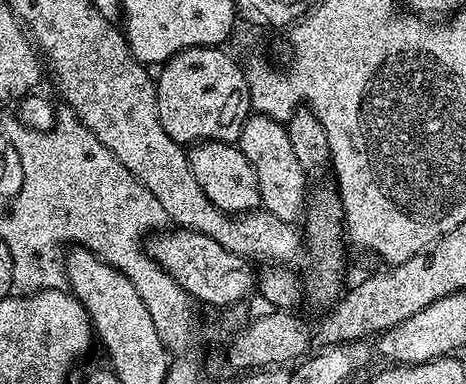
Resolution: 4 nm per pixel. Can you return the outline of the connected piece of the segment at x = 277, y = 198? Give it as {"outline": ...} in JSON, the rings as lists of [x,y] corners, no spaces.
{"outline":[[[253,113],[243,123],[243,131],[237,136],[235,144],[243,151],[243,155],[247,155],[247,163],[251,163],[251,167],[255,167],[255,175],[259,175],[260,208],[266,209],[271,215],[279,215],[279,219],[283,219],[289,225],[297,225],[305,216],[307,174],[301,169],[300,163],[295,157],[286,126],[274,117],[268,117],[265,113]]]}

